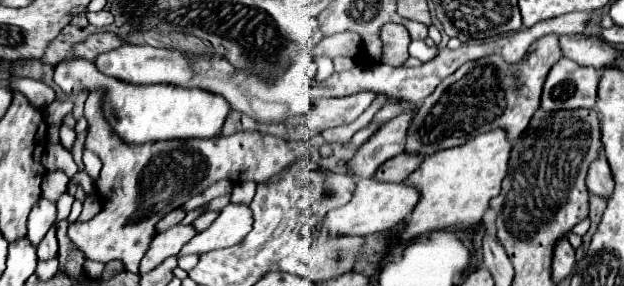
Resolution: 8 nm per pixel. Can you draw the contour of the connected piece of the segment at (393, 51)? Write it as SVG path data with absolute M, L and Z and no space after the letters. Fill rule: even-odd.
M386 23L380 32L380 38L383 43L382 55L378 63L400 67L408 59L408 43L410 35L402 25L396 23Z

